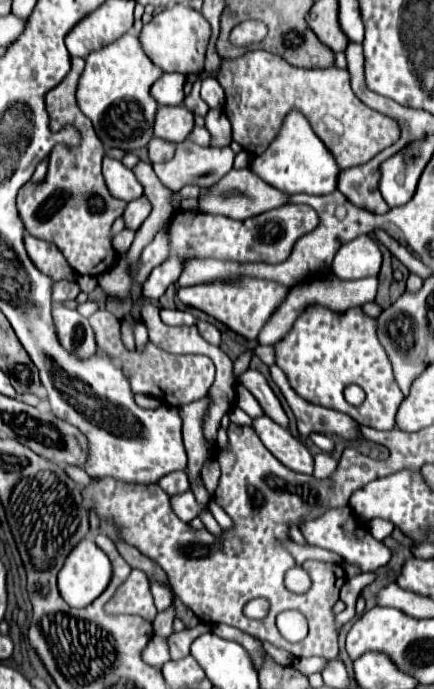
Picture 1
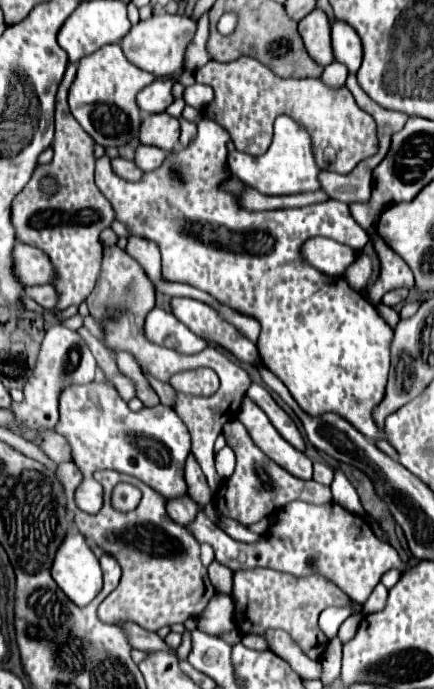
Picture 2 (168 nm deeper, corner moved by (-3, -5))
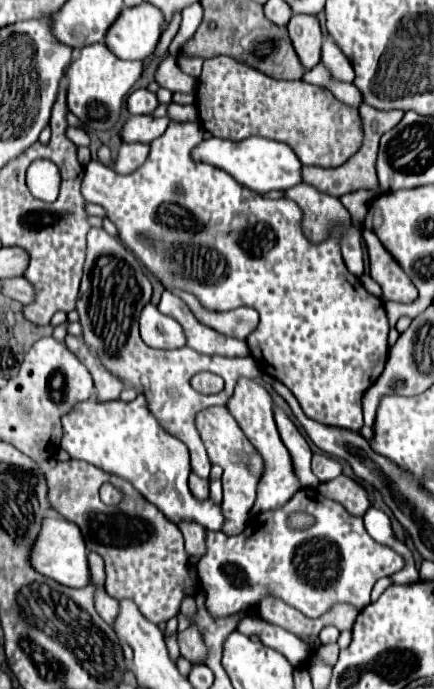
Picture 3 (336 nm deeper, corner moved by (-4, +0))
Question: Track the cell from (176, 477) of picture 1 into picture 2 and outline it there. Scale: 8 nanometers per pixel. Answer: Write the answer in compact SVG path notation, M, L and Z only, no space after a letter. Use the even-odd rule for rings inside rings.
M188 495L178 497L178 499L170 499L166 507L168 507L168 515L176 523L180 523L184 527L188 527L188 523L192 521L192 517L196 517L196 513L198 513L198 505Z

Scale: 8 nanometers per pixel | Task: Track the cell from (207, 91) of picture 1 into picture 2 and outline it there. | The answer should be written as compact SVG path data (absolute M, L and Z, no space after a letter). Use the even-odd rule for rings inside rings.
M196 83L196 85L186 87L186 91L184 91L184 101L186 101L188 105L192 105L194 109L206 107L212 99L214 99L214 89L210 89L208 85Z

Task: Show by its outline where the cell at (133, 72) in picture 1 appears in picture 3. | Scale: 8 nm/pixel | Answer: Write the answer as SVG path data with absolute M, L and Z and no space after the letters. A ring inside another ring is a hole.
M103 42L91 44L81 48L73 62L67 68L69 88L67 88L67 108L87 126L93 130L109 130L117 124L123 98L131 90L131 86L141 78L143 62L125 62L119 60Z

